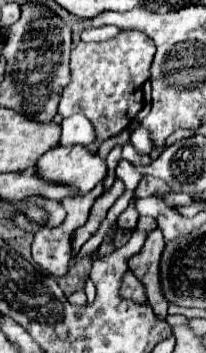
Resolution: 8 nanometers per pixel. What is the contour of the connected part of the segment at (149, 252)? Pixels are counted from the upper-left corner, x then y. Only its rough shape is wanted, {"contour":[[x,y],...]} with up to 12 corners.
{"contour":[[163,232],[147,234],[143,248],[129,258],[129,270],[145,286],[145,296],[159,318],[167,300],[159,292]]}

